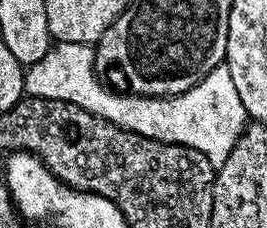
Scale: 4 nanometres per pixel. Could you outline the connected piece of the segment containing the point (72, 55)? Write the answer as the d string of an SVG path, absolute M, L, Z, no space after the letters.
M52 43L47 56L26 69L26 95L70 102L144 138L195 148L195 152L207 156L214 168L222 166L227 156L231 156L231 148L235 148L239 136L245 131L247 115L228 66L216 66L207 77L199 80L199 84L182 94L172 94L169 98L142 98L140 94L118 92L106 85L93 65L93 51L90 43Z

